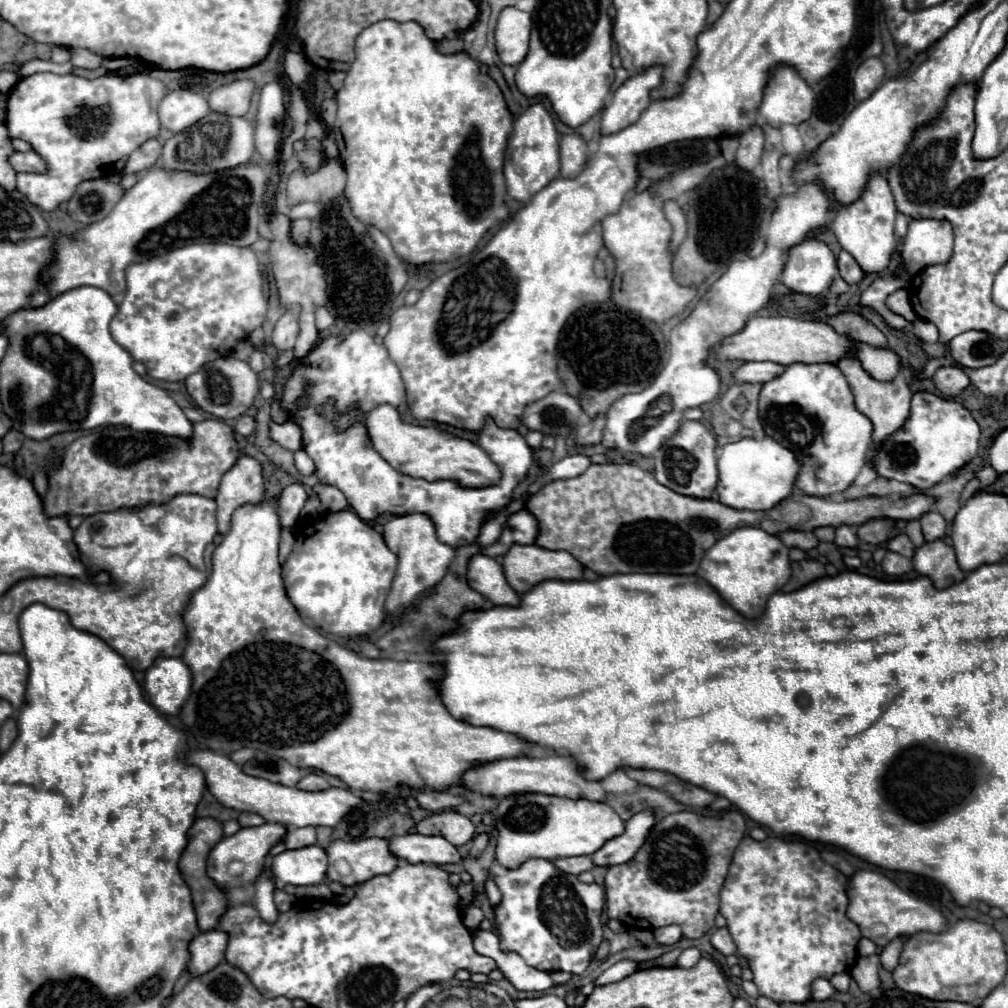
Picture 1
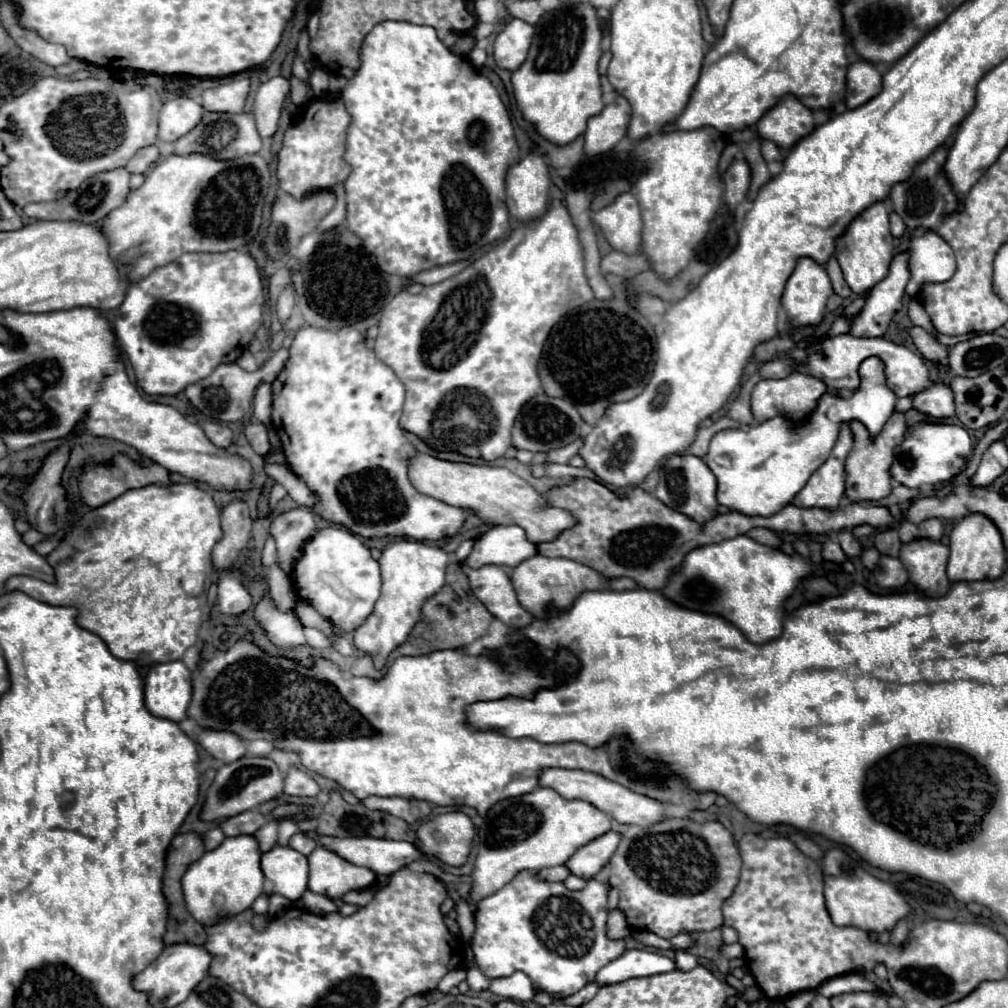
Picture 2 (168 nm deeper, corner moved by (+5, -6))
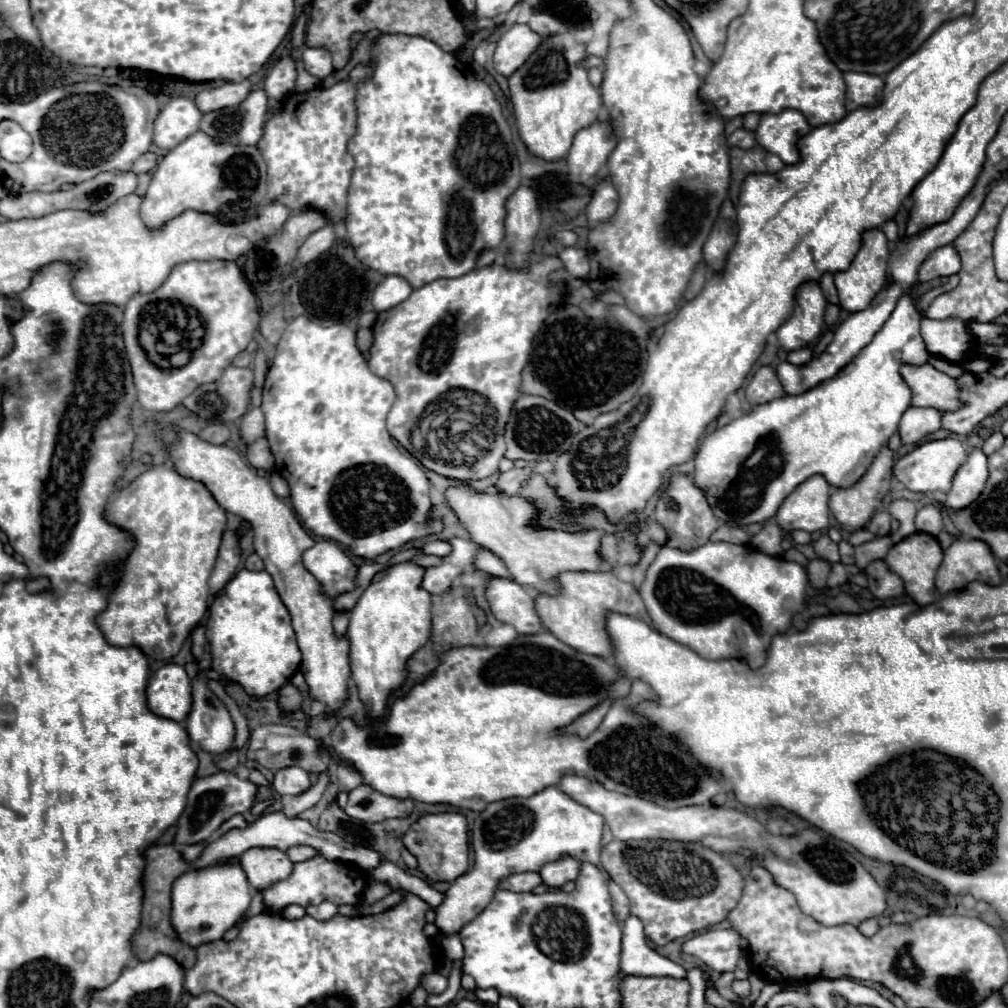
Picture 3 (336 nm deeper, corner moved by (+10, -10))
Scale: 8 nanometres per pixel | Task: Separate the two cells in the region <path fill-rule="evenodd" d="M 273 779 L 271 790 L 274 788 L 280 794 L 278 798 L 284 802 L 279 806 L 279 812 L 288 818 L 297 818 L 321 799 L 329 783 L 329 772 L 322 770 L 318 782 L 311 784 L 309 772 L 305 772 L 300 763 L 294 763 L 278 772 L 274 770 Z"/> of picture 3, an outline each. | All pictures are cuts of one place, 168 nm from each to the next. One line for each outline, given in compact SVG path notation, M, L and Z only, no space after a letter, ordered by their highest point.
M294 763L289 767L284 767L281 770L274 770L273 783L271 784L271 790L274 788L282 799L286 795L296 796L309 790L311 782L309 778L309 772L305 772L301 768L300 763Z
M322 770L317 780L318 782L312 784L306 792L296 796L286 795L285 798L282 798L281 802L284 802L284 804L279 806L279 812L282 812L288 818L297 818L298 814L312 808L321 799L327 788L329 783L328 770Z

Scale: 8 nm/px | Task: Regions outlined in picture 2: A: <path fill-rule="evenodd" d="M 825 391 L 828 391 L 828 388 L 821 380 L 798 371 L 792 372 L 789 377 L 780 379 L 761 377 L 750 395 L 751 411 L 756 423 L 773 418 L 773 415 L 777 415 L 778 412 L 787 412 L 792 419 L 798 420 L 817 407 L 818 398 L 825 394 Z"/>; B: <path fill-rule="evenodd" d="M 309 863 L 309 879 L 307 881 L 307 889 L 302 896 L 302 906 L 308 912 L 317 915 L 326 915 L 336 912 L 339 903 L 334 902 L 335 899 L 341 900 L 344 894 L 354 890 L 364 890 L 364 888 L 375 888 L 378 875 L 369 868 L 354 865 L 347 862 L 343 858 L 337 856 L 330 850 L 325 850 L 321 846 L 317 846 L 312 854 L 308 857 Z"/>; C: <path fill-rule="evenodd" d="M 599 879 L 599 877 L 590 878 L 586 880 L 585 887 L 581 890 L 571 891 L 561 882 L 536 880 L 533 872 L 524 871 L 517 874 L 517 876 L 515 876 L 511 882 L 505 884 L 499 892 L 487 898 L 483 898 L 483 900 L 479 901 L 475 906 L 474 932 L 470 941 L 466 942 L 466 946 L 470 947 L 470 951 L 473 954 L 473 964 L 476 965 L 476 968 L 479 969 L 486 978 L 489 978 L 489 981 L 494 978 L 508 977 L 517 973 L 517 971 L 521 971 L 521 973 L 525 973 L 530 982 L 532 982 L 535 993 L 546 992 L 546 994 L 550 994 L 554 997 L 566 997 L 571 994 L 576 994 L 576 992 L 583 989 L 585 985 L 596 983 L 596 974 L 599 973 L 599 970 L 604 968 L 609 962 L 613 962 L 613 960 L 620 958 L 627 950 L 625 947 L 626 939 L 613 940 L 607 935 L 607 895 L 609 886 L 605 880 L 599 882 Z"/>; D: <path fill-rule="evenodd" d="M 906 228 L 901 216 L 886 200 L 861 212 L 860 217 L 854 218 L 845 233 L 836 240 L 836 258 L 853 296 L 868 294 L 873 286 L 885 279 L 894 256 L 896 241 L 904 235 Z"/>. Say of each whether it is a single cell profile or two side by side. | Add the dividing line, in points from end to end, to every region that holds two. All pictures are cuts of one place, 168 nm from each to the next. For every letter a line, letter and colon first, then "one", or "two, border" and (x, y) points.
A: one
B: two, border (308, 891), (326, 895), (333, 901)
C: one
D: two, border (884, 202), (888, 214), (890, 234), (896, 240)

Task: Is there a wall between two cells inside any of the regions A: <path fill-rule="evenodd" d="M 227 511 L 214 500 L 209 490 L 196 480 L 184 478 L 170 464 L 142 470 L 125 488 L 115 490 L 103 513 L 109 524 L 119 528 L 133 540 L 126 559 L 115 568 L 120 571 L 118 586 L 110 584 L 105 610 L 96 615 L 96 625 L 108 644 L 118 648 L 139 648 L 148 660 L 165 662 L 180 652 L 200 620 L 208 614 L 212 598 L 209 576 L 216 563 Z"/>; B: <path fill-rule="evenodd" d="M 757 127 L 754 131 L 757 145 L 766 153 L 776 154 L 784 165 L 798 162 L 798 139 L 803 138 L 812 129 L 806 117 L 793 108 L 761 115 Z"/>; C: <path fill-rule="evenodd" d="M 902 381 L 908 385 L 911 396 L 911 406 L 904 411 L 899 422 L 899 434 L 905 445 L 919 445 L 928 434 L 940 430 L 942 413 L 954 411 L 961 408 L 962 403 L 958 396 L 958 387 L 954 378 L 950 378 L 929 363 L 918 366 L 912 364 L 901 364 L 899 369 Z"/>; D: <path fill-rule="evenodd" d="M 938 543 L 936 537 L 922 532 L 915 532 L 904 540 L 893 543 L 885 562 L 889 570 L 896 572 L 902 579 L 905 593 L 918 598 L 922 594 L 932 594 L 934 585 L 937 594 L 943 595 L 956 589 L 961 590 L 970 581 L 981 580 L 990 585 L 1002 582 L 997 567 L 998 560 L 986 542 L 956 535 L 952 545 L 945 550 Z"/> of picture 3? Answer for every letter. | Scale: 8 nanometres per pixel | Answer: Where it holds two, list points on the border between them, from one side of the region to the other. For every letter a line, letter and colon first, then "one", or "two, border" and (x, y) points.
A: one
B: one
C: two, border (911, 405), (935, 407), (941, 413)
D: two, border (943, 550), (942, 559), (934, 576), (935, 584)

